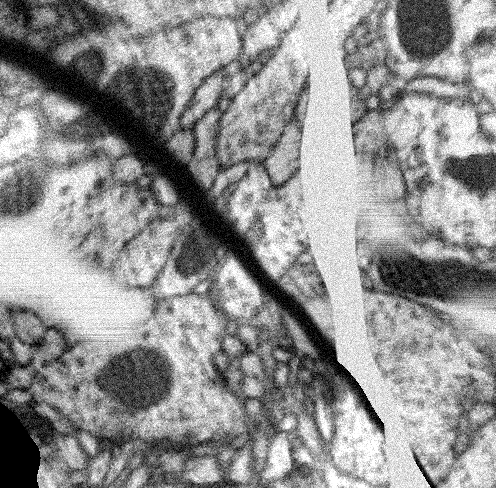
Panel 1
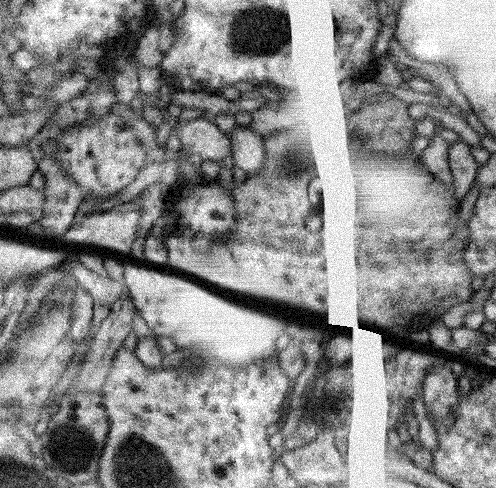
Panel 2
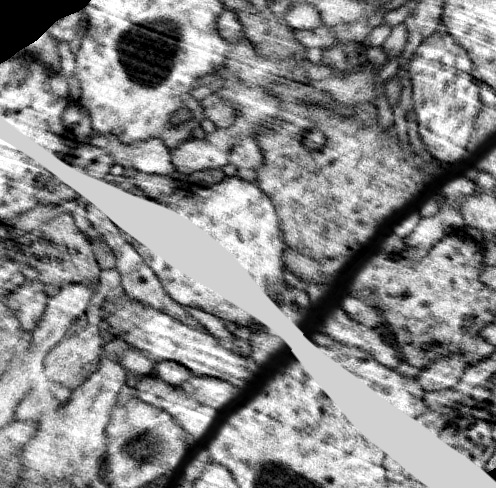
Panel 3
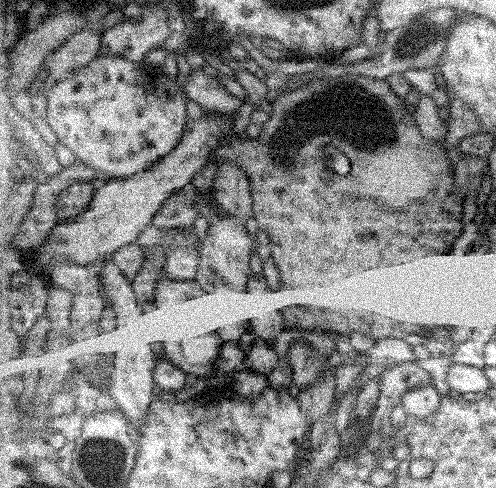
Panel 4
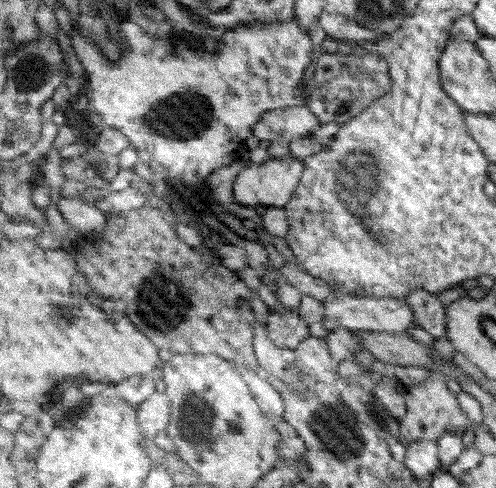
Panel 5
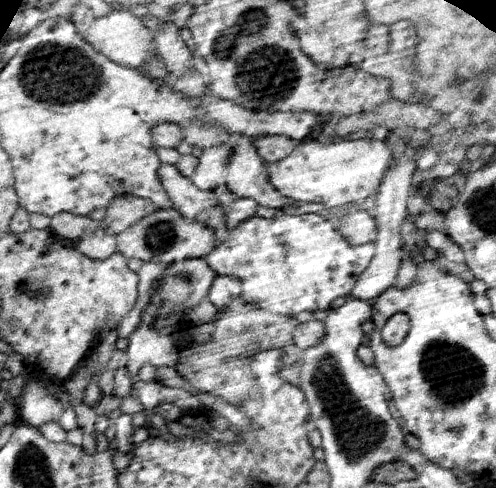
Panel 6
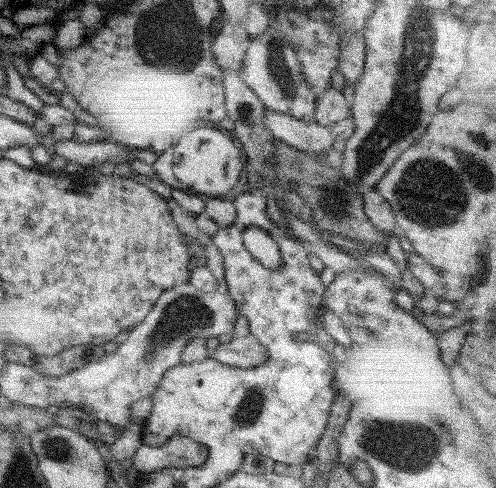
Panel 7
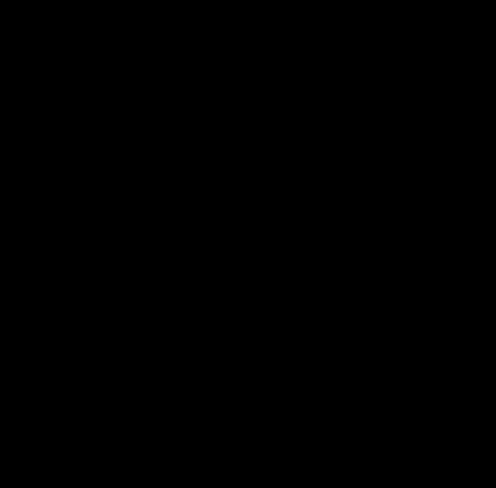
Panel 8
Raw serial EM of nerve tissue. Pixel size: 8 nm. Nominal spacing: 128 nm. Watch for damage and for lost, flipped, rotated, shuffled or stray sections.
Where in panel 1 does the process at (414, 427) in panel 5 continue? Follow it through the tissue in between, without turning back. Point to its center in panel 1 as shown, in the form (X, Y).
(155, 385)

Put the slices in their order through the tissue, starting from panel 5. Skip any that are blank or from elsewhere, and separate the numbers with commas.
5, 7, 1, 6, 3, 2, 4

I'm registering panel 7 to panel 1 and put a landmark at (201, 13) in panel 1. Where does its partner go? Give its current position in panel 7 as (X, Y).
(484, 276)

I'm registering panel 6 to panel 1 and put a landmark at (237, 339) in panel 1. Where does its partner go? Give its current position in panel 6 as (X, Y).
(131, 327)

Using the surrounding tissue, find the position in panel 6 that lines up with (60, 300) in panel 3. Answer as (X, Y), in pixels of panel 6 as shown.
(411, 141)

